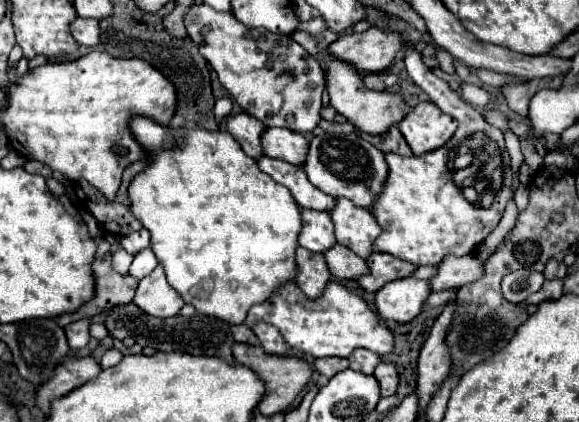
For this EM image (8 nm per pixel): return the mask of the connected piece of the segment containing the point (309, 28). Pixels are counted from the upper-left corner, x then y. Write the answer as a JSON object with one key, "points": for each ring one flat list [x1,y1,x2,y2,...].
{"points":[[316,16,316,18,308,20,308,22,302,22,298,30,306,30,308,34,314,34,314,36,318,36,322,30,328,30,328,26,326,26,326,20,324,20,322,16]]}

